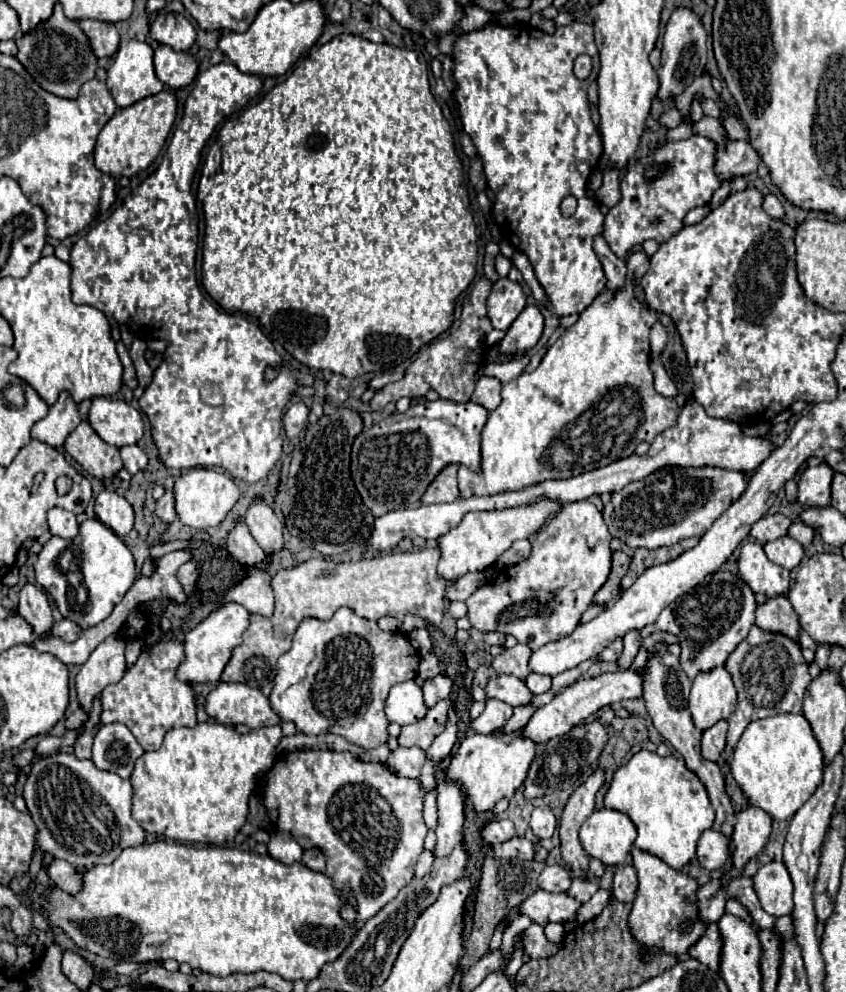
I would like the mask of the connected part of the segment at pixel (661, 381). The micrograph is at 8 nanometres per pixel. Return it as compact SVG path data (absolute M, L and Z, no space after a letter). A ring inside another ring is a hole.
M652 359L650 361L650 369L652 369L652 373L654 373L654 385L656 385L656 391L660 393L660 395L664 395L664 397L676 397L678 395L678 389L676 389L676 385L672 383L672 379L668 377L668 373L666 373L666 369L664 369L664 365L660 363L660 359Z

